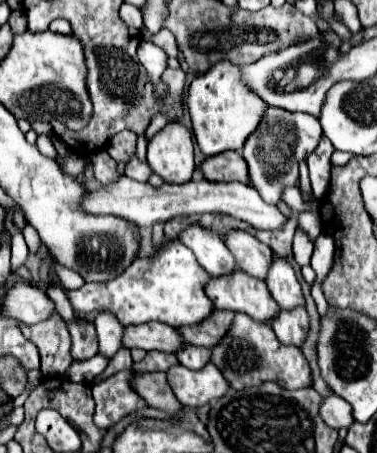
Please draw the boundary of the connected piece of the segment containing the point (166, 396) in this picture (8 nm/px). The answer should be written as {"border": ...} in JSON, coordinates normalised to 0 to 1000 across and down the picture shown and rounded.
{"border":[[[385,821],[385,826],[358,826],[358,839],[347,843],[353,857],[385,887],[406,901],[422,901],[443,909],[448,918],[469,918],[469,909],[485,901],[475,883],[464,879],[438,821]]]}

